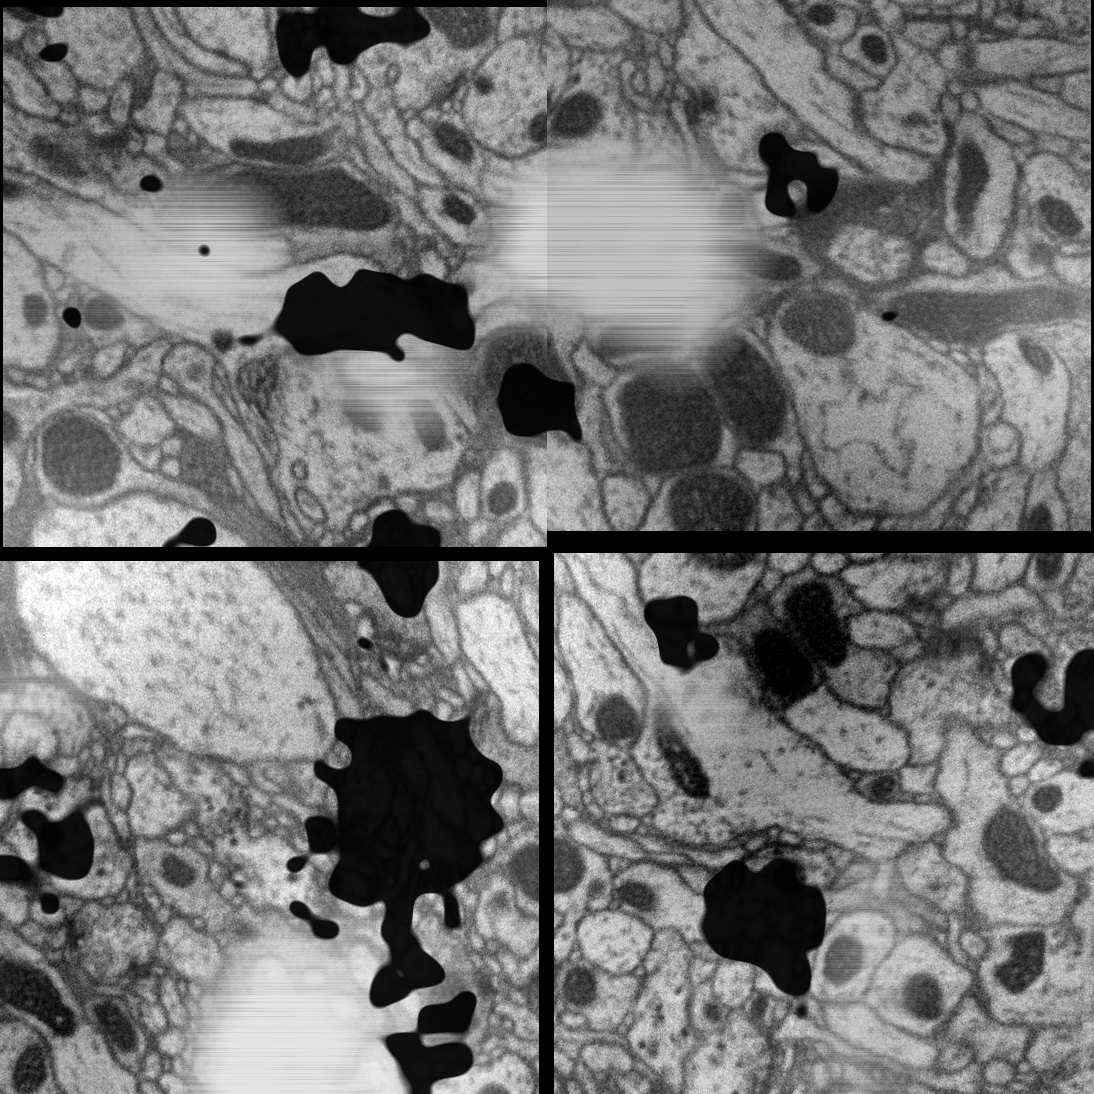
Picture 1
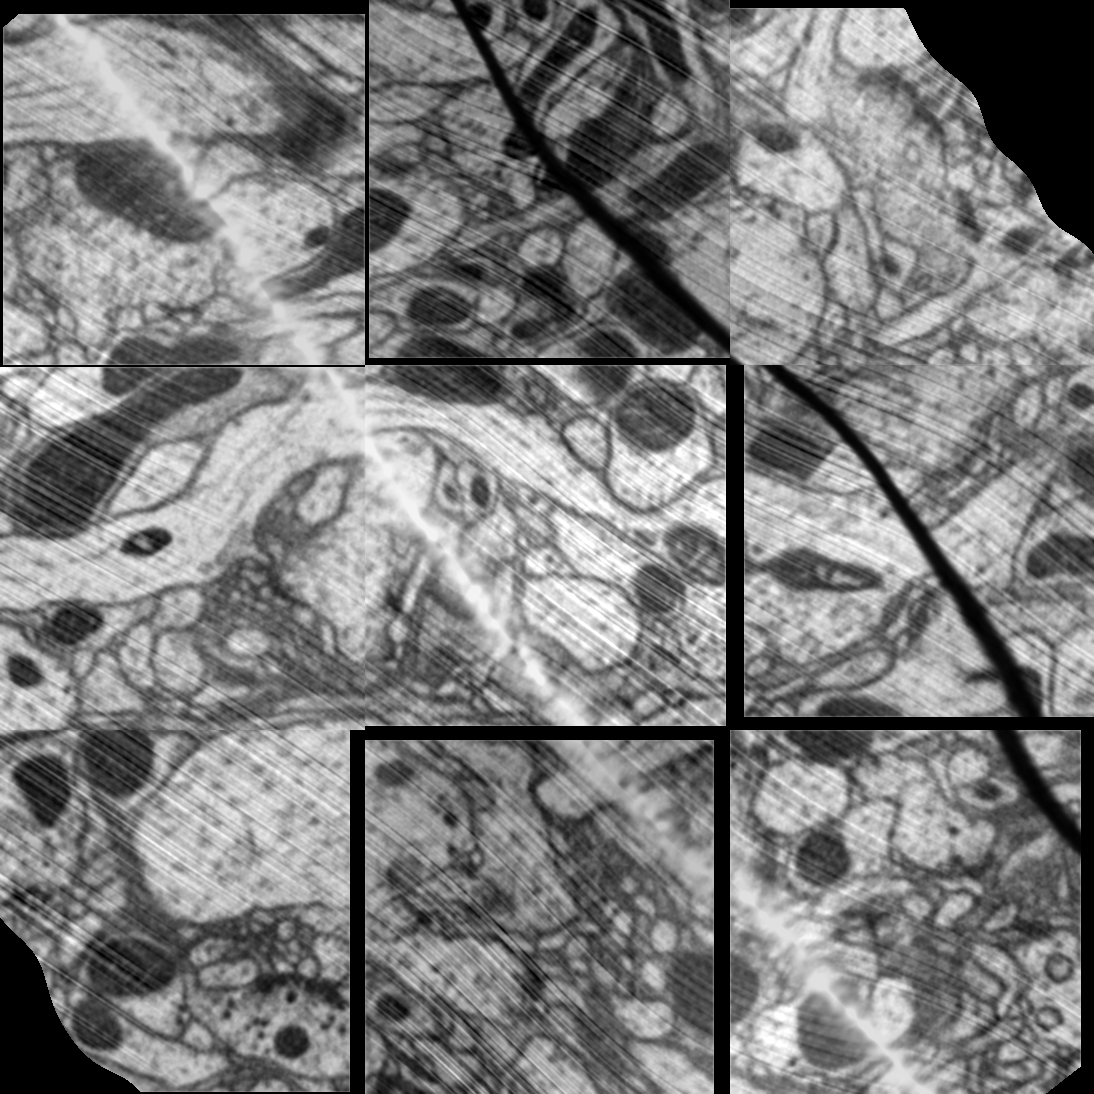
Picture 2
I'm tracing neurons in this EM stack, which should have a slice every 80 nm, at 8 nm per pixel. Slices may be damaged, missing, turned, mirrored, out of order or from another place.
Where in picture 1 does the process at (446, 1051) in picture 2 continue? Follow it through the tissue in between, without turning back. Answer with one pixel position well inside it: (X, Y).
(191, 954)

